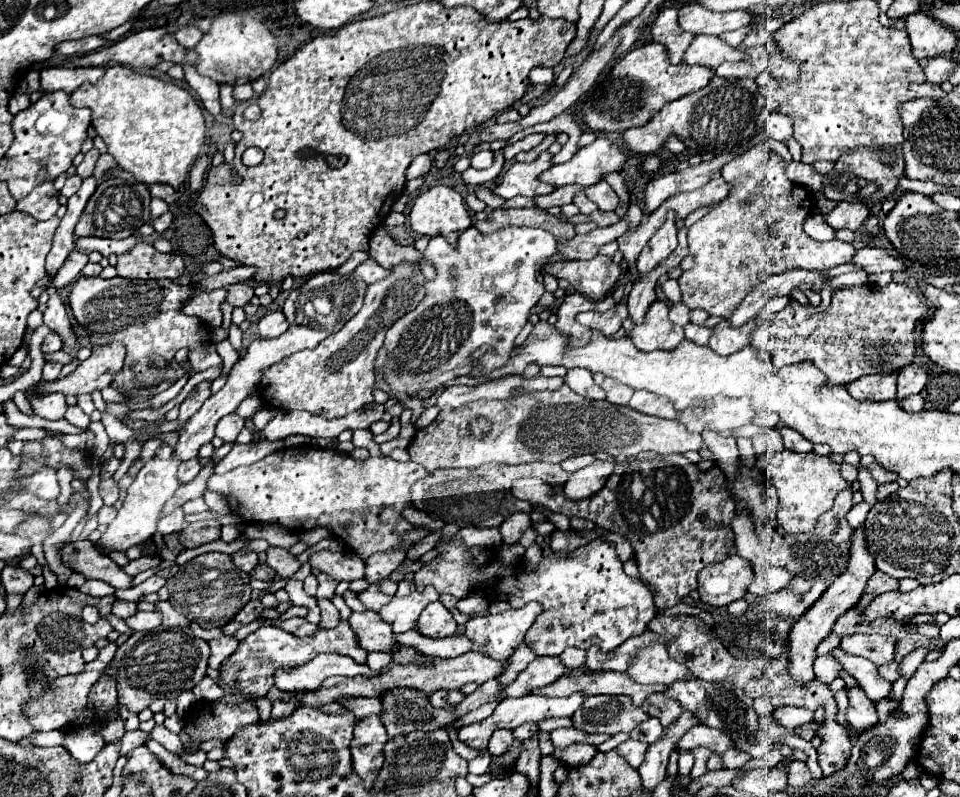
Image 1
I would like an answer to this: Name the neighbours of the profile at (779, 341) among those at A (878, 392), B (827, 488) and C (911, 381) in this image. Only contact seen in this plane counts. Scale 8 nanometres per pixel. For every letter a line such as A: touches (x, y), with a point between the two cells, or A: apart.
A: touches (870, 374)
B: apart
C: touches (905, 365)

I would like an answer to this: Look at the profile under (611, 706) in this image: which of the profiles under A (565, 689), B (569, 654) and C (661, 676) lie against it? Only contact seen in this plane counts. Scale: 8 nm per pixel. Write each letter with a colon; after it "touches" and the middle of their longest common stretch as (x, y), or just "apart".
A: touches (616, 695)
B: apart
C: apart

